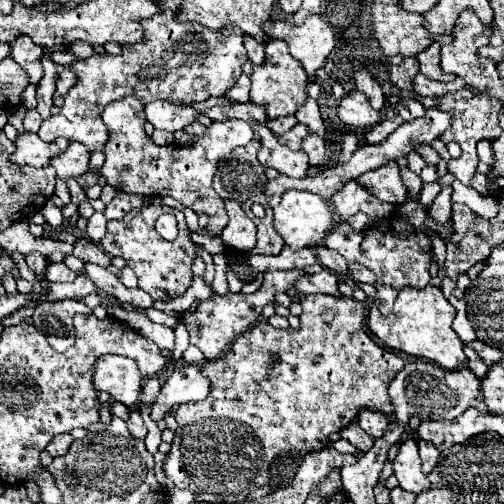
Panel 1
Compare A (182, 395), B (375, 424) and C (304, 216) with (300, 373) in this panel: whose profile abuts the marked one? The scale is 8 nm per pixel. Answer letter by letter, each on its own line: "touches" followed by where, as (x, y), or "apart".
A: touches (203, 398)
B: touches (372, 410)
C: apart

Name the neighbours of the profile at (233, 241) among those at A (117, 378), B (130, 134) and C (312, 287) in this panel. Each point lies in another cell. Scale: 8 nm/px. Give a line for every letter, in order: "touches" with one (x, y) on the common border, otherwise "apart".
A: apart
B: touches (227, 215)
C: apart

